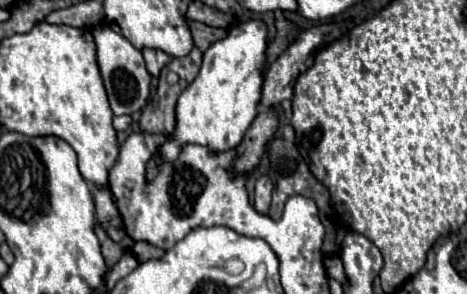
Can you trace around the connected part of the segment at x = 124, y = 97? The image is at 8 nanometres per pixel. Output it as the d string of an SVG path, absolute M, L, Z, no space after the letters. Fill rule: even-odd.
M98 25L92 31L94 41L96 41L96 57L98 57L98 67L104 79L104 87L110 99L110 107L114 115L134 115L138 113L150 95L150 73L146 71L146 63L142 53L120 33L112 31L106 25Z

